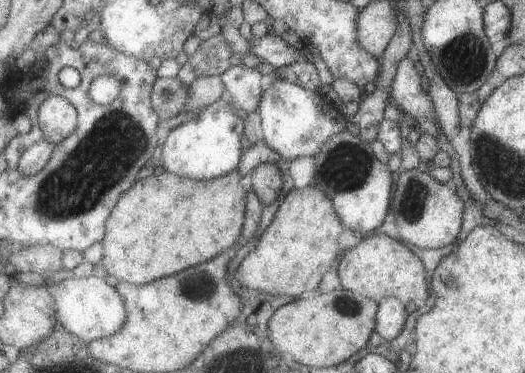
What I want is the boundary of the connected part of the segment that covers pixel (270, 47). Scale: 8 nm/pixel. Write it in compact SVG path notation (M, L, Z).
M269 32L261 37L253 37L249 42L250 52L269 62L275 69L290 65L296 61L306 61L300 50L294 49L282 37Z

